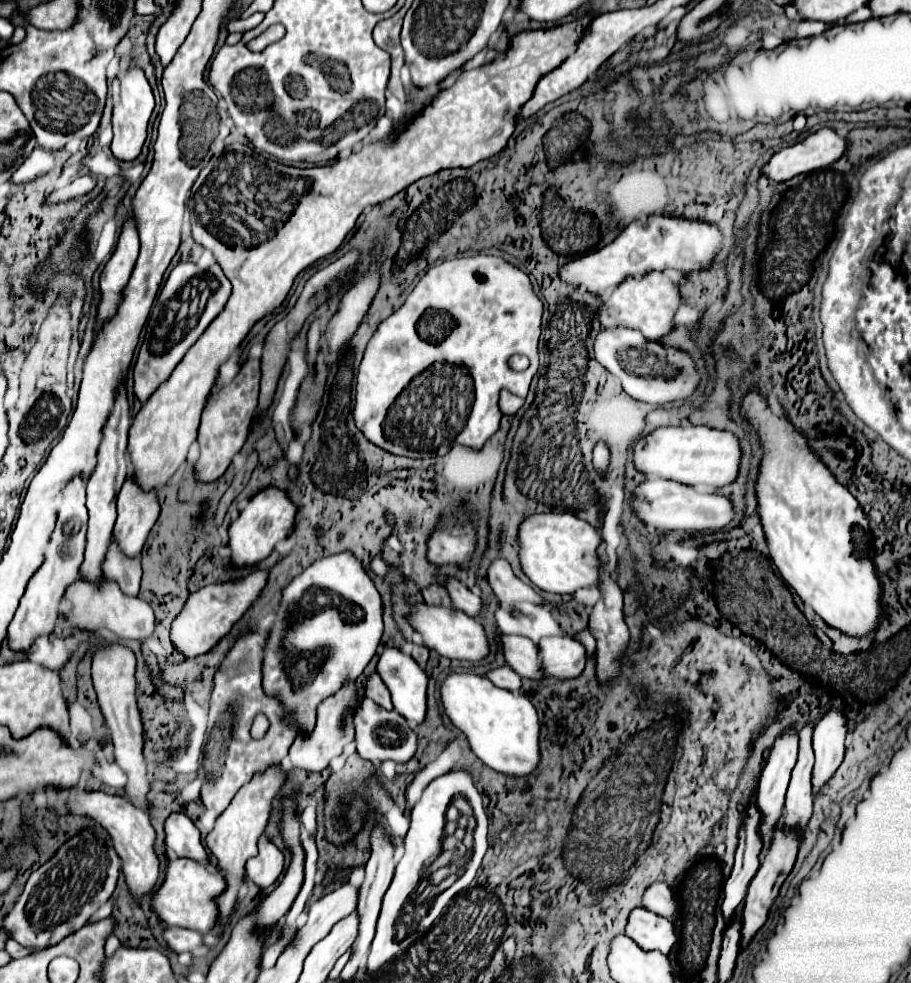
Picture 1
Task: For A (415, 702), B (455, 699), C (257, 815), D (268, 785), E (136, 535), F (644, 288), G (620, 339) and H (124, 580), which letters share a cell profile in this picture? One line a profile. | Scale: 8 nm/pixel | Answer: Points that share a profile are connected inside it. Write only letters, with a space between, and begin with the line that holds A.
A
B
C D
E
F
G
H

